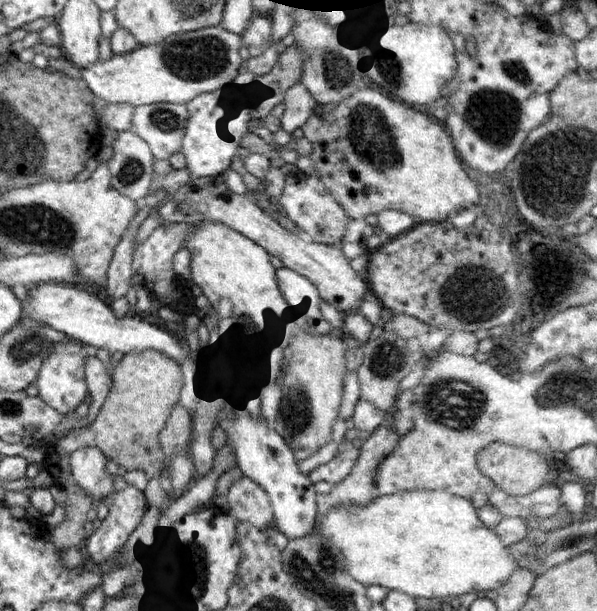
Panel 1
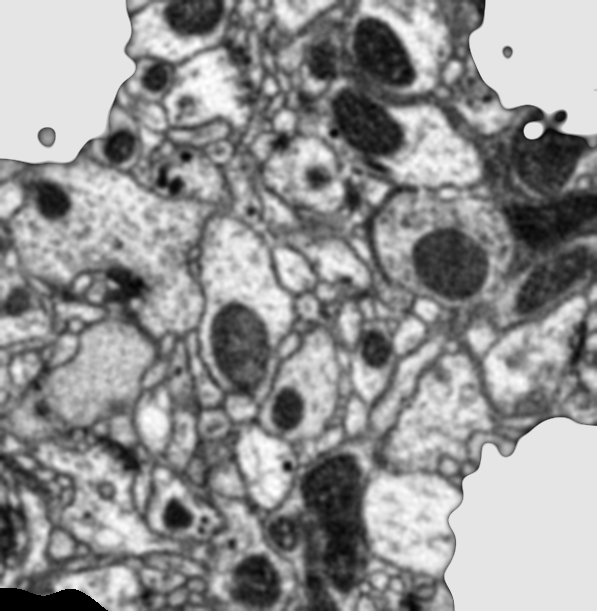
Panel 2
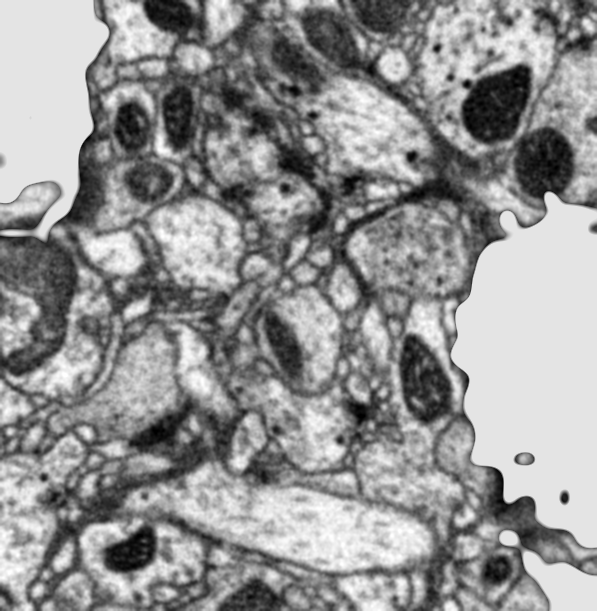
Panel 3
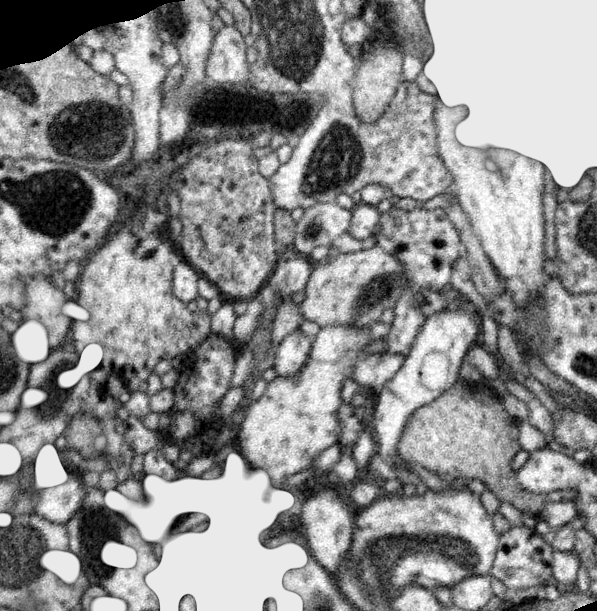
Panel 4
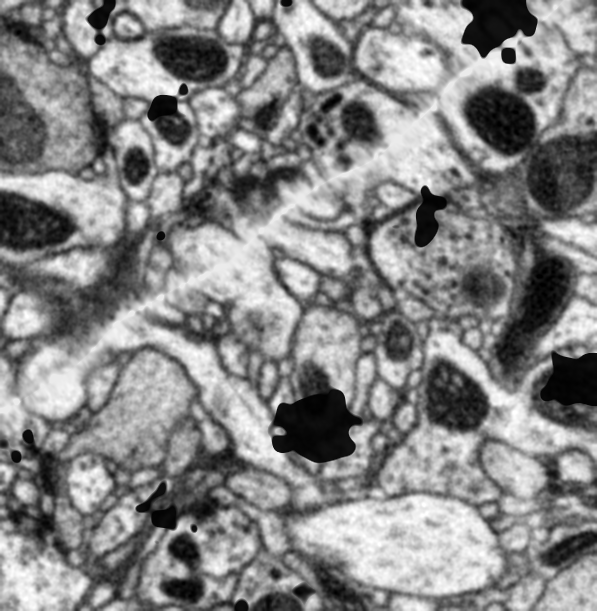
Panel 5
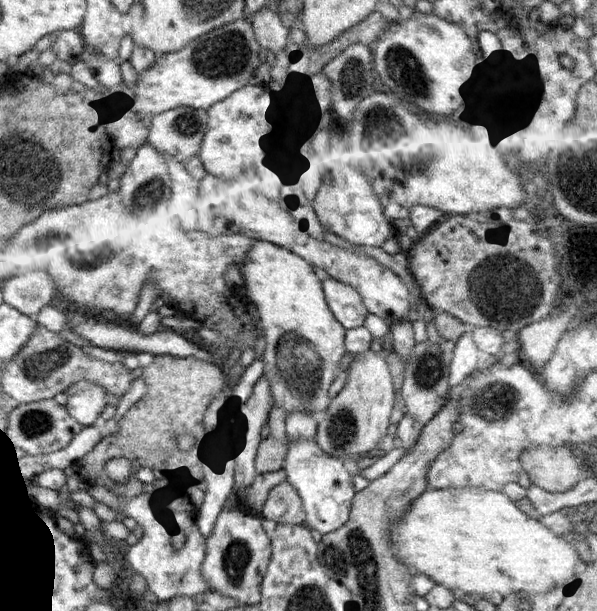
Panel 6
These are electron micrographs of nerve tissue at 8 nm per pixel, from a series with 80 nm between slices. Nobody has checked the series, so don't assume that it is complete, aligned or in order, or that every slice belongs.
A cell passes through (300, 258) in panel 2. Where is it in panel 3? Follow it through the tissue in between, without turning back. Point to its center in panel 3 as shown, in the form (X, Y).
(255, 267)

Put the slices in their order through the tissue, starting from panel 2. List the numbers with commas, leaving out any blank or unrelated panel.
2, 6, 1, 5, 4, 3

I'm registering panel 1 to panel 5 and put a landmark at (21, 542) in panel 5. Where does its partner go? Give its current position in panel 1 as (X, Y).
(30, 537)

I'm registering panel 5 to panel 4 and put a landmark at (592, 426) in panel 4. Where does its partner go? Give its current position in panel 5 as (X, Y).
(119, 541)

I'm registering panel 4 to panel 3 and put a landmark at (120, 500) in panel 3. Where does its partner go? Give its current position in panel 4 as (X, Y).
(576, 399)

